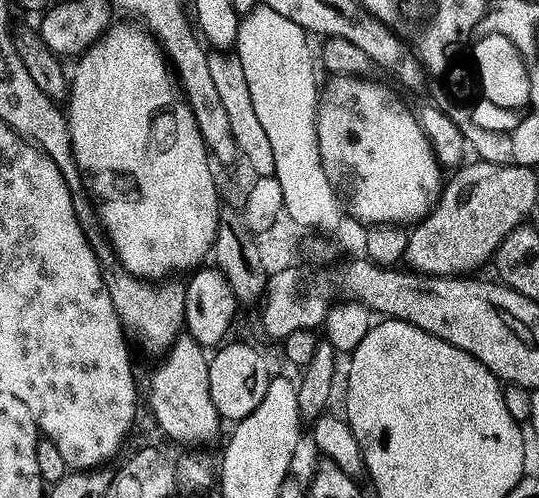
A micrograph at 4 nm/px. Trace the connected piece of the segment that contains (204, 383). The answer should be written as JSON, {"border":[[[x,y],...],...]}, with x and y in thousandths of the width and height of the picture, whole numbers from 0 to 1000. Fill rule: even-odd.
{"border":[[[338,673],[304,711],[299,735],[276,761],[276,821],[301,865],[343,894],[388,894],[410,869],[414,839],[391,809],[388,717],[360,677]]]}

